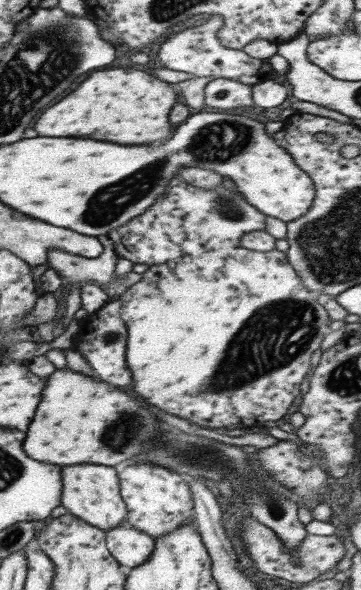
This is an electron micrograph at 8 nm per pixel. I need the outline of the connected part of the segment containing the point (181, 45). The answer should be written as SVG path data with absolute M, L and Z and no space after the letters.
M219 16L209 18L205 24L201 26L193 26L187 28L183 32L171 34L165 38L165 42L159 46L157 52L157 60L161 62L163 68L169 70L177 70L177 72L189 72L195 74L197 78L225 78L225 80L233 80L239 84L261 84L267 80L273 80L273 70L269 66L269 60L257 60L247 56L243 50L231 50L221 46L221 42L217 40L217 32L221 30L223 22Z

